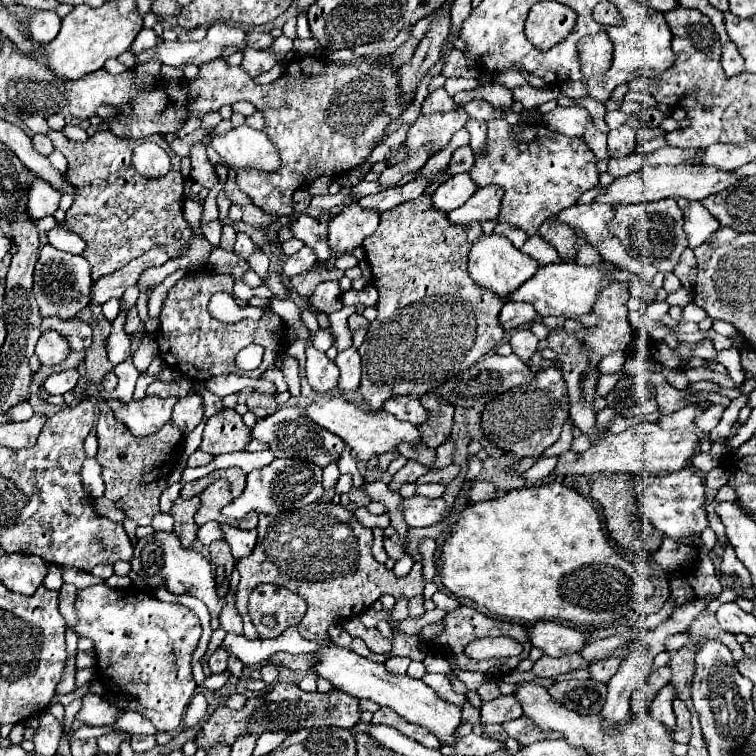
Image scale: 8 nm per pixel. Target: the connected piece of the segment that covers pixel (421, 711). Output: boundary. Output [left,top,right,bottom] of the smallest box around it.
[313,646,461,746]

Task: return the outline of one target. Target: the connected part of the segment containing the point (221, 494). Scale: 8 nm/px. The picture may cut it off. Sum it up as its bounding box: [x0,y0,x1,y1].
[195,480,231,526]

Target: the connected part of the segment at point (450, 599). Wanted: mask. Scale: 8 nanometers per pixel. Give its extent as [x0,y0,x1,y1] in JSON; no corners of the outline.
[433,592,459,610]

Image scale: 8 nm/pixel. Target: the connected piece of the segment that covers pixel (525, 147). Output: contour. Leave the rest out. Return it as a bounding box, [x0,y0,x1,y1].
[469,118,599,236]

